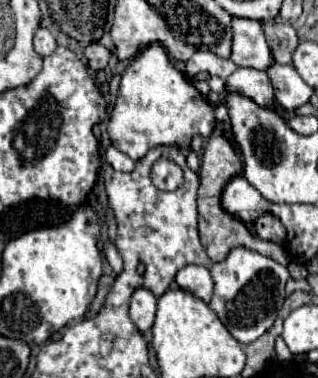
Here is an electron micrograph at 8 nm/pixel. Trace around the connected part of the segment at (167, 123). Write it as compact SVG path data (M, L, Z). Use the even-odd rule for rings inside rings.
M151 43L137 53L121 73L121 85L107 121L107 133L113 147L129 155L133 161L139 161L157 145L187 149L195 135L209 137L215 123L215 107L179 69L173 67L167 51L159 43Z

